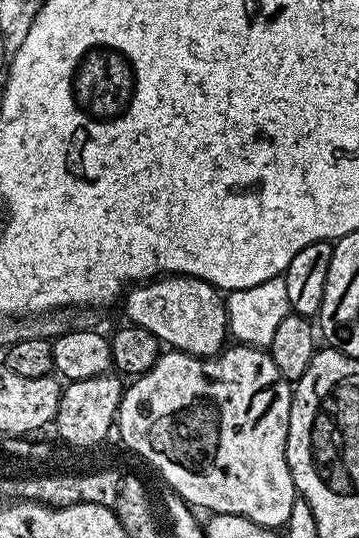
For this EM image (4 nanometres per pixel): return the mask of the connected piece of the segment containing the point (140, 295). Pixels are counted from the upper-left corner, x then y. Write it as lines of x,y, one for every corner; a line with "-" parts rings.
169,274
132,285
122,299
122,306
130,325
145,328
164,347
183,354
192,354
195,358
214,358
228,345
224,295
200,278
190,278
188,274

